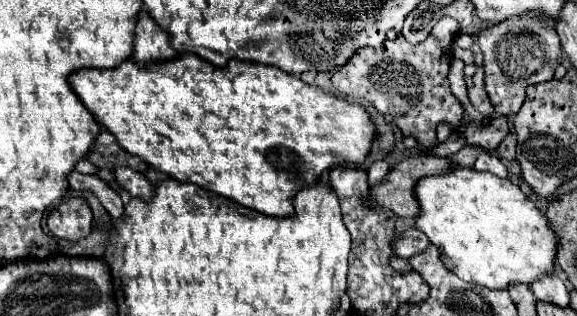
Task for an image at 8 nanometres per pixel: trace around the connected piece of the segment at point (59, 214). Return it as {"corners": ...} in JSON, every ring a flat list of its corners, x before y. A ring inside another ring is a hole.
{"corners":[[72,197,54,207,48,215,48,229,54,237,76,241,91,232,93,214,82,197]]}

